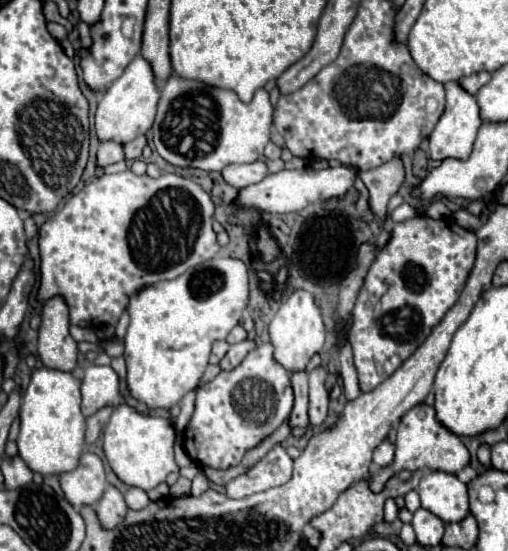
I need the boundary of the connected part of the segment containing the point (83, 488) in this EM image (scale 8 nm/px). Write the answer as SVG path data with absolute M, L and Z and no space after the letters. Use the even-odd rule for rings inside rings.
M85 452L81 456L79 466L73 472L61 474L59 482L67 502L71 502L77 508L93 506L95 502L99 502L107 486L103 462L95 454Z

